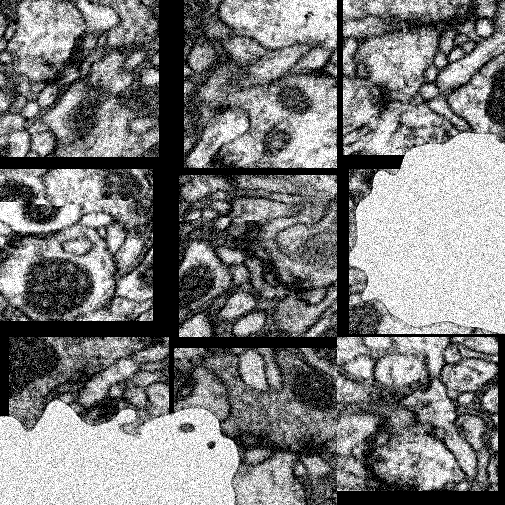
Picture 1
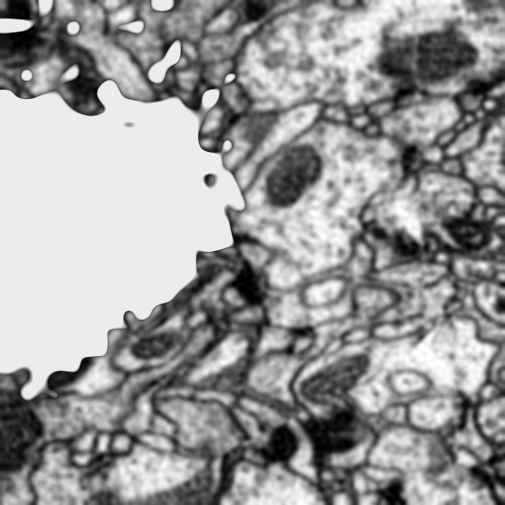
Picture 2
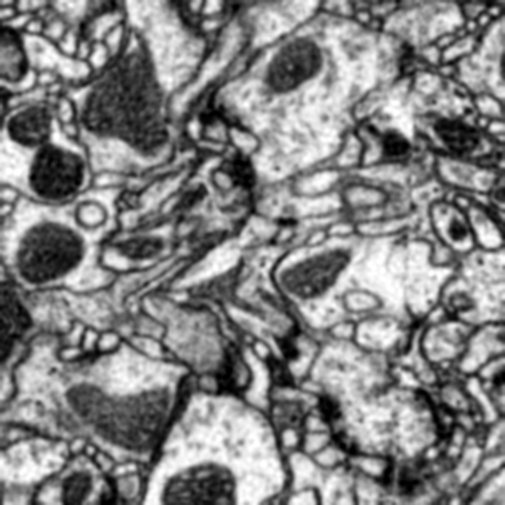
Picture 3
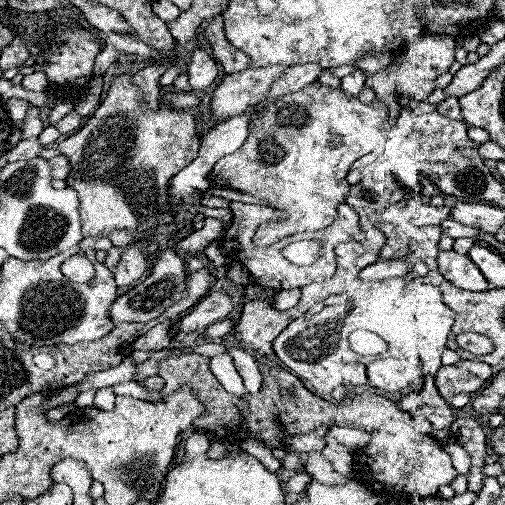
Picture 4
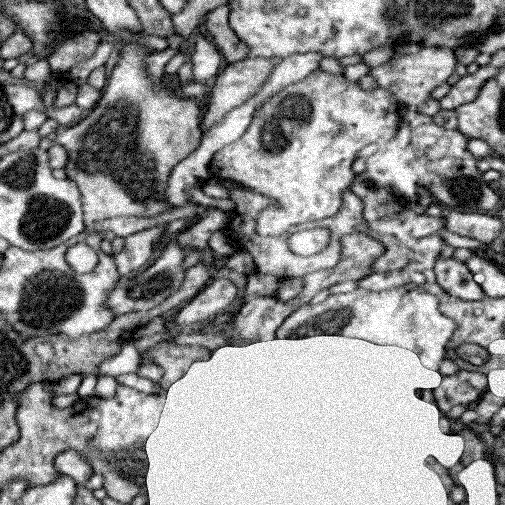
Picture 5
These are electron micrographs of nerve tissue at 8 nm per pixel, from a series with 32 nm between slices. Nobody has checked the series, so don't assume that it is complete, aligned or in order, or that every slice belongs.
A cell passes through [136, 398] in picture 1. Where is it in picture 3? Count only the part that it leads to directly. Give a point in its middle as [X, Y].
[109, 342]

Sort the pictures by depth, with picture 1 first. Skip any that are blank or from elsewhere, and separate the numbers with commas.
1, 4, 5, 2, 3

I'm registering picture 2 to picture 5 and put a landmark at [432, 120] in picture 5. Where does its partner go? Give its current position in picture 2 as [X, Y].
[438, 167]

